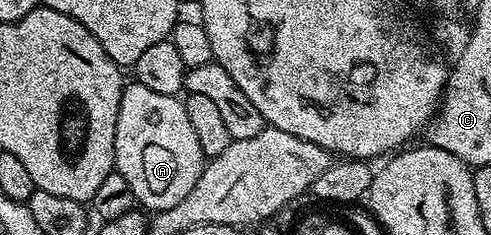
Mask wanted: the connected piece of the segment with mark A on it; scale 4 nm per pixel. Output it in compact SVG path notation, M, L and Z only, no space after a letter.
M135 81L129 82L122 93L114 153L115 170L126 177L136 203L152 213L178 205L198 185L198 177L202 177L206 166L202 145L198 145L183 102L175 95L154 93L154 89L146 89L146 85Z

